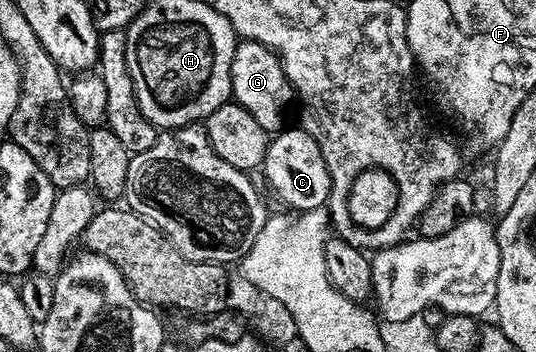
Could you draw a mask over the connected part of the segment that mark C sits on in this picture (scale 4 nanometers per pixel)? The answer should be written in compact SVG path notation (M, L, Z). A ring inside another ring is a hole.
M294 126L278 132L268 142L261 172L266 179L266 186L272 187L276 197L285 206L292 207L292 212L317 211L326 204L331 195L329 169L325 165L325 157L321 157L317 141L313 141L313 137L309 137L302 126Z

